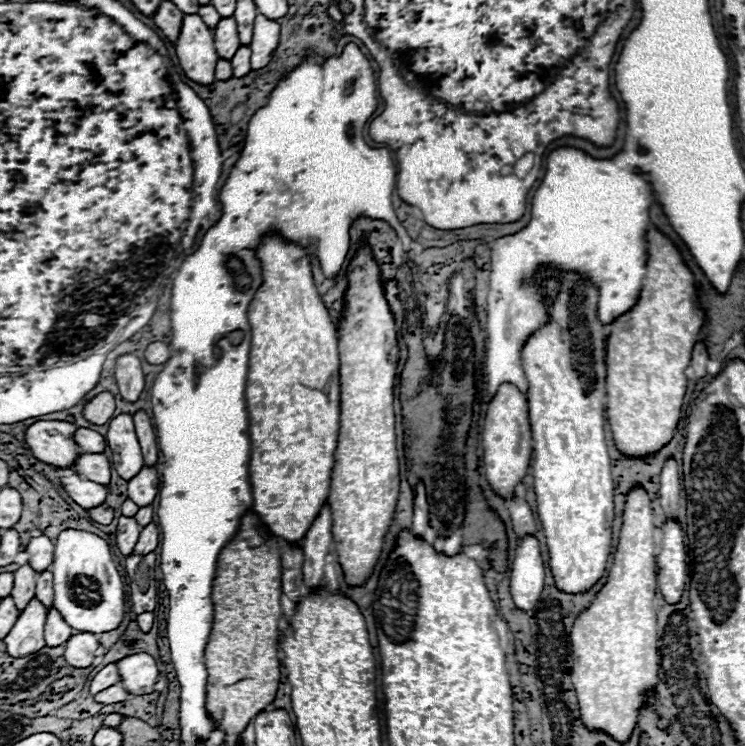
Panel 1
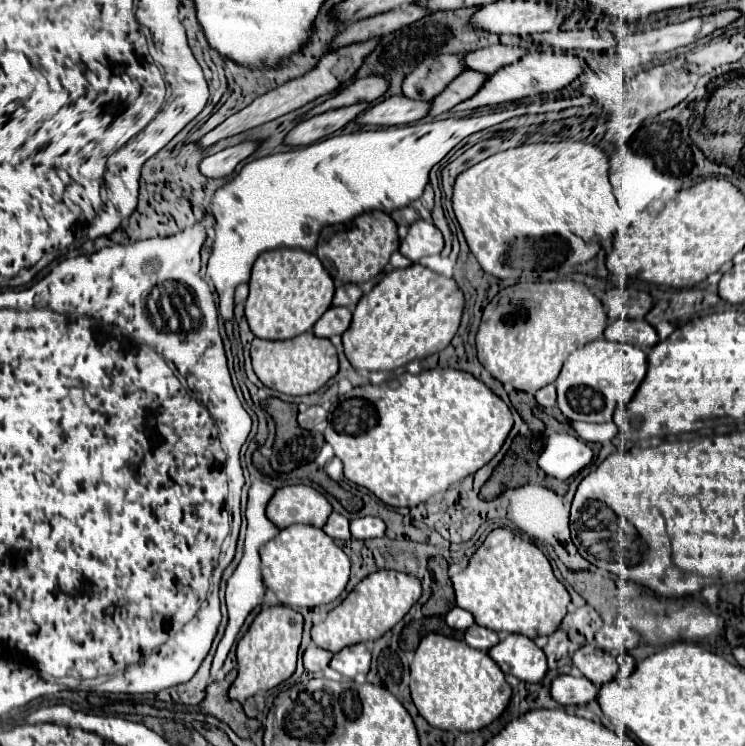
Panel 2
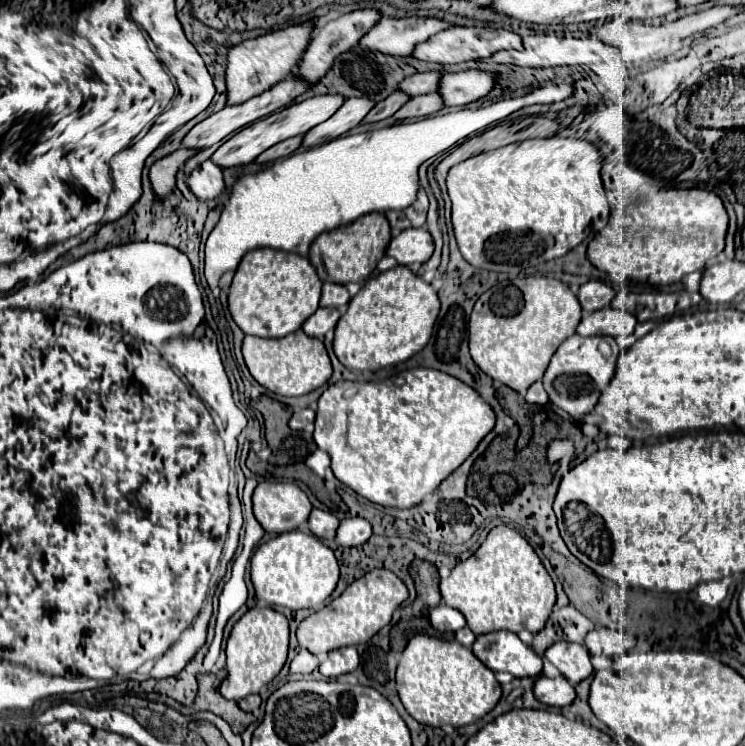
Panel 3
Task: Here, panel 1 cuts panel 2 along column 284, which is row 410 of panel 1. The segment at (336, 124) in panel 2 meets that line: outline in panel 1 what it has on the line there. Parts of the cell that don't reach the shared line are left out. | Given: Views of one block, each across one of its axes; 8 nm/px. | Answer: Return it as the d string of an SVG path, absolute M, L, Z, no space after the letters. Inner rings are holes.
M138 410L132 414L134 418L134 428L138 430L138 440L142 446L142 456L146 458L146 466L156 466L158 462L158 444L156 444L156 434L154 426L144 410Z

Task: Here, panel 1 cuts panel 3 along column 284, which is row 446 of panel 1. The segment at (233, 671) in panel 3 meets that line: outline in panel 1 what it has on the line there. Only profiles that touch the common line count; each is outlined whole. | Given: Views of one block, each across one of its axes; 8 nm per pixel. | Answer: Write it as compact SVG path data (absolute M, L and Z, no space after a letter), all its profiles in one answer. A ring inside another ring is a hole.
M656 226L646 232L648 262L638 302L610 324L606 414L614 442L622 454L650 454L674 434L686 392L684 368L704 322L694 274L676 244Z

